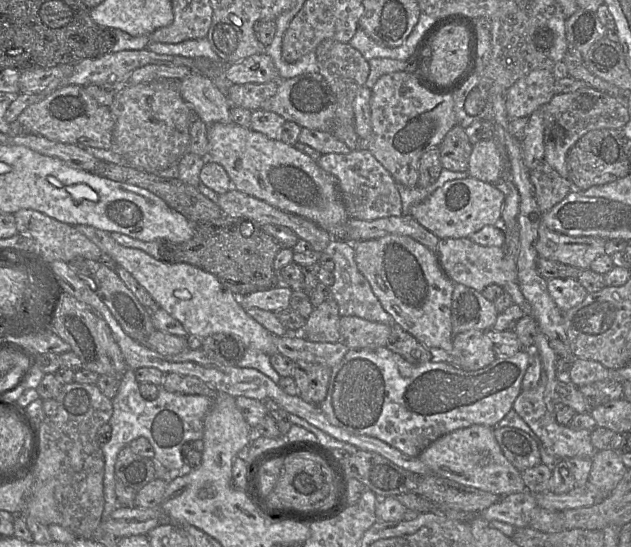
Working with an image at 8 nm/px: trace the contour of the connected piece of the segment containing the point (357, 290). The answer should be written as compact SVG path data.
M333 238L324 253L330 255L335 263L333 271L335 281L330 289L332 297L338 304L340 316L357 316L372 322L395 324L391 315L384 310L379 299L373 293L368 280L359 271L353 244Z

